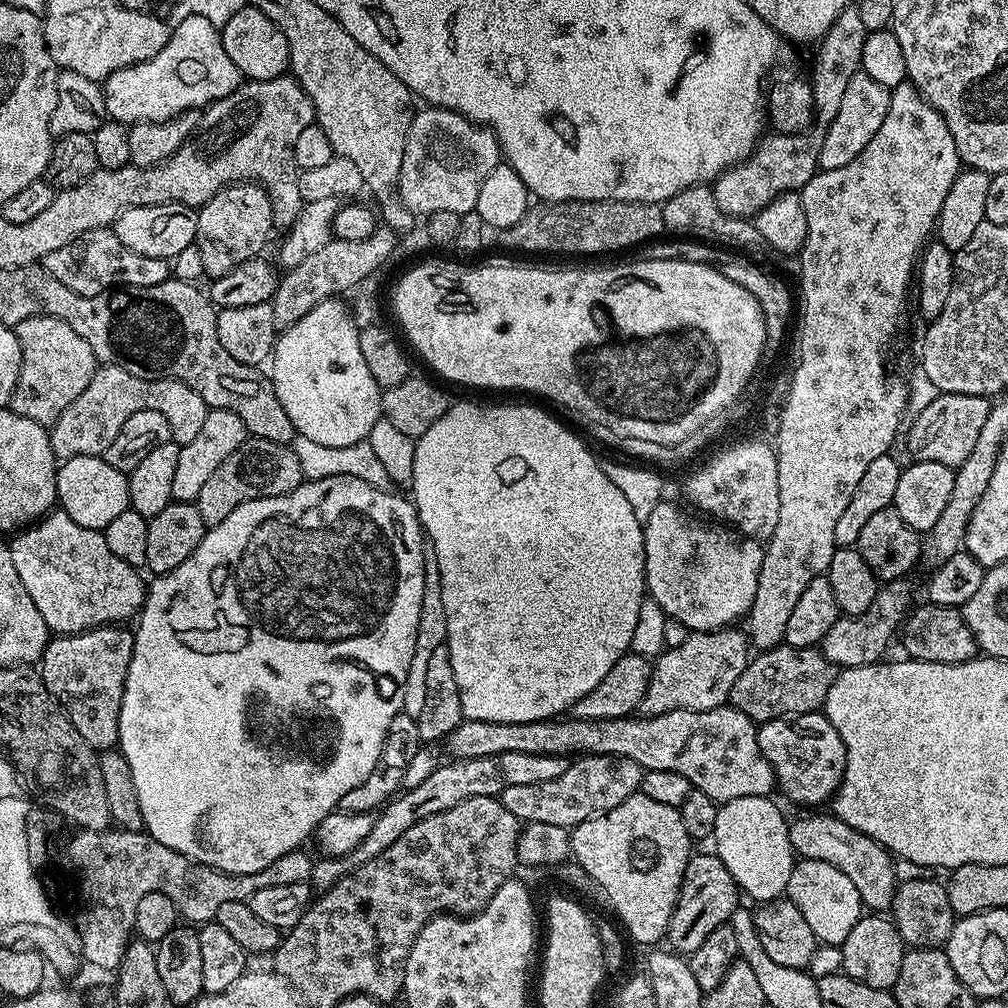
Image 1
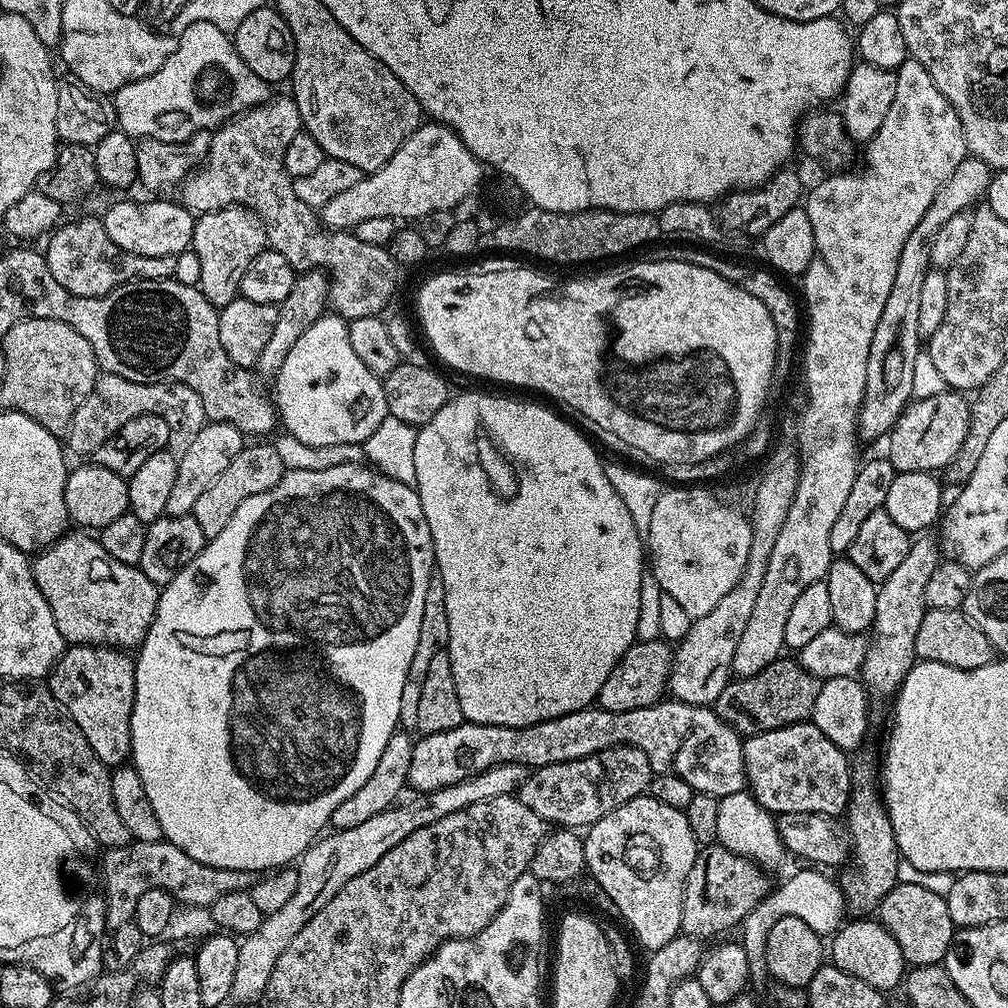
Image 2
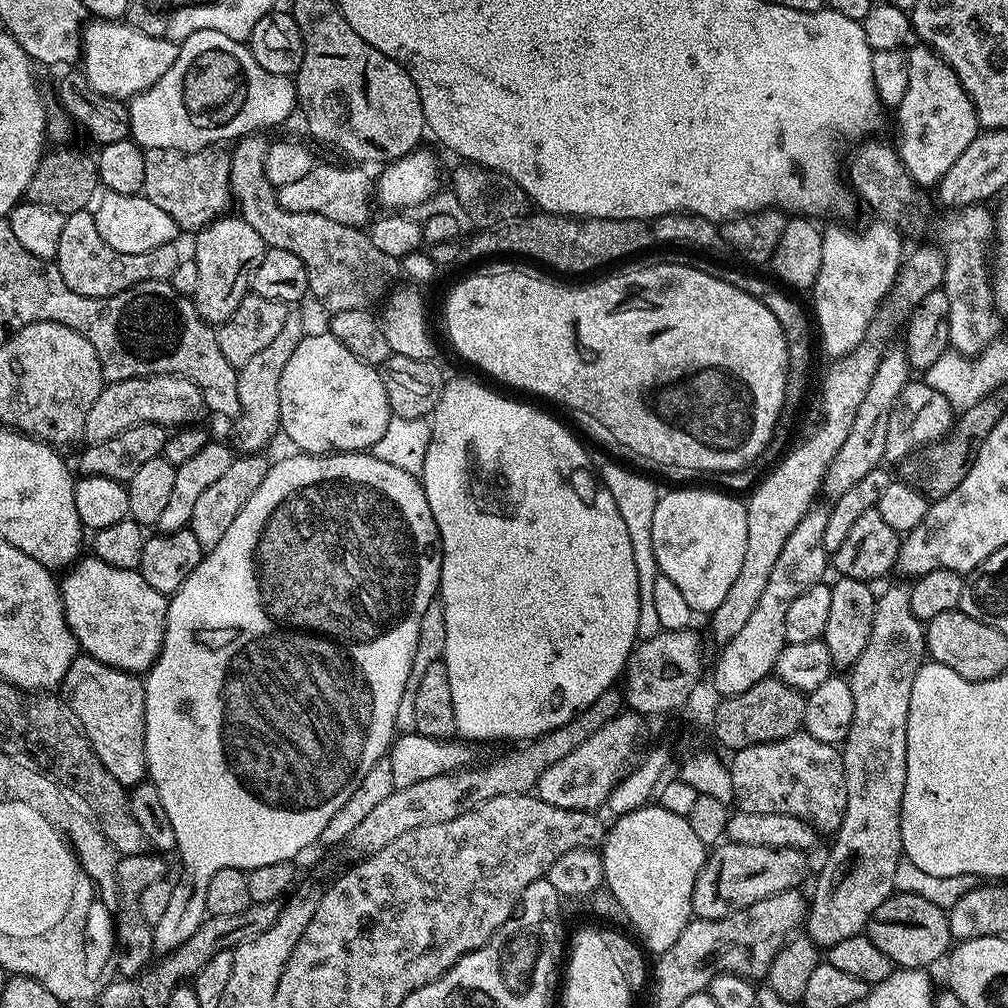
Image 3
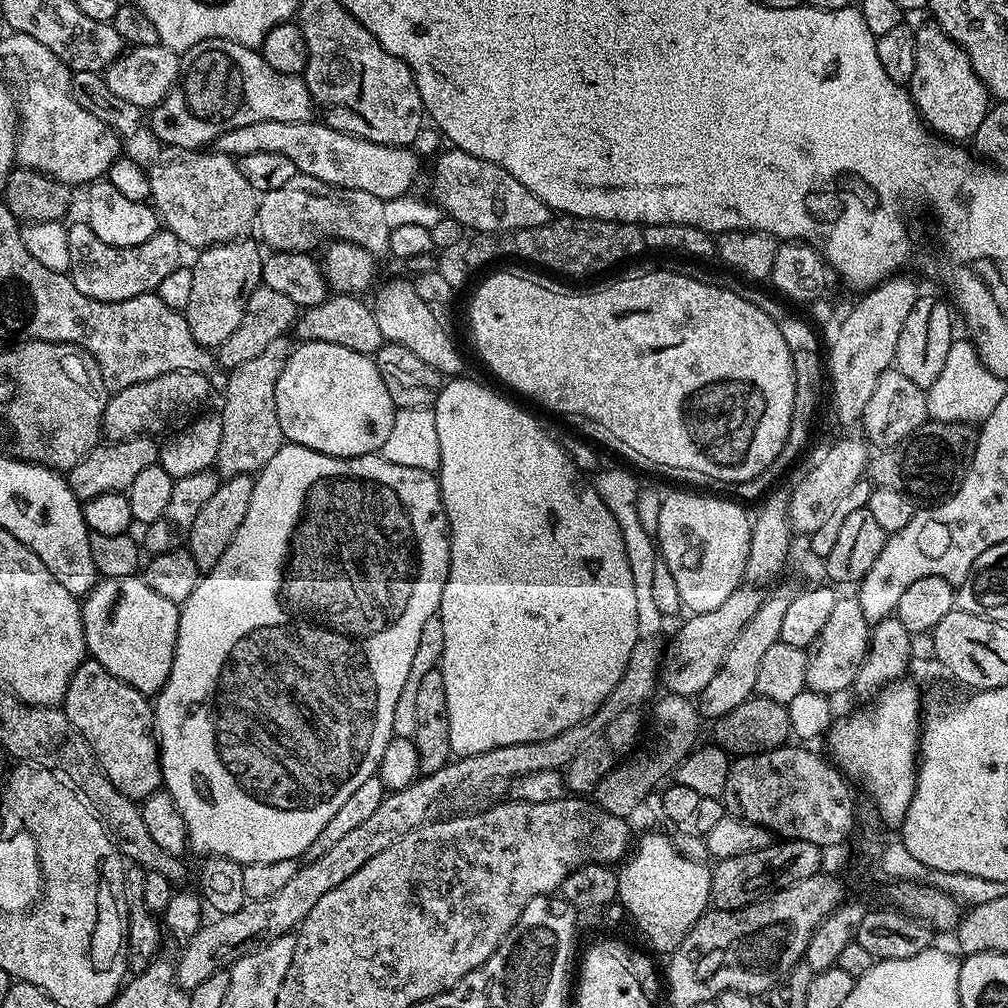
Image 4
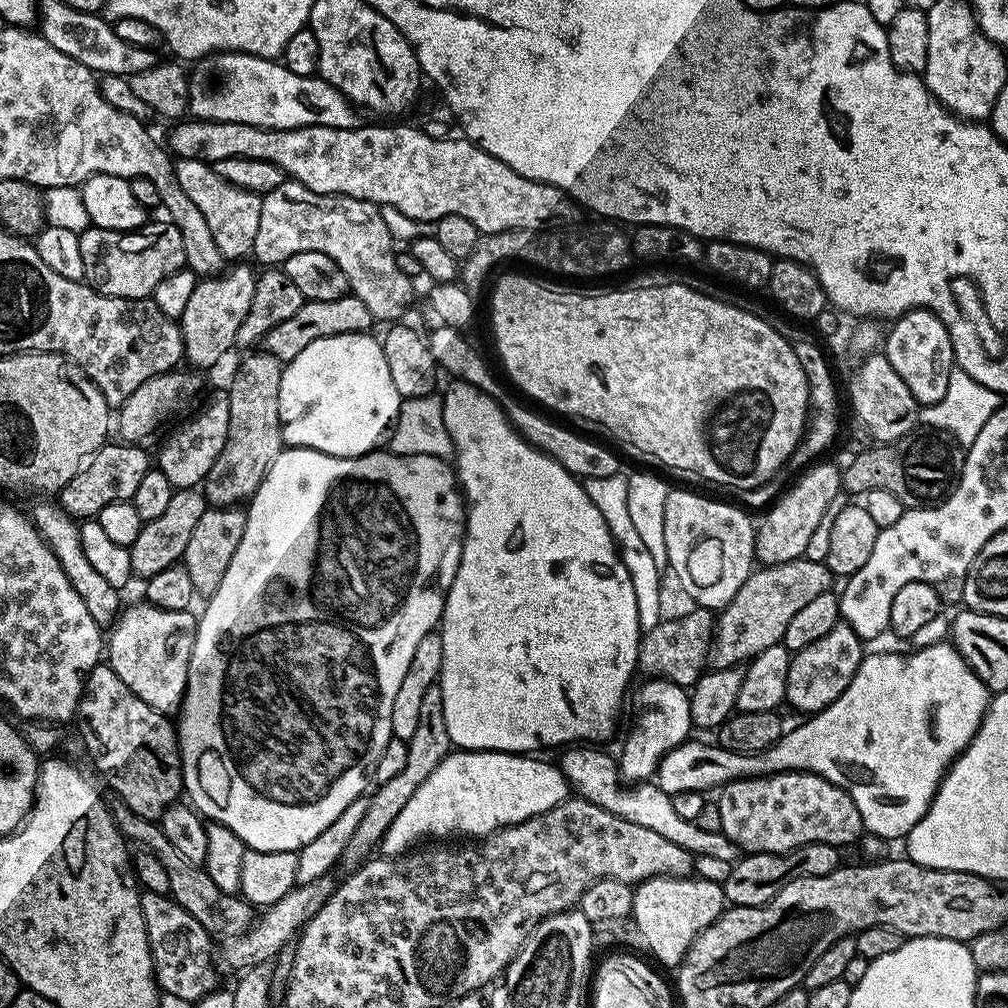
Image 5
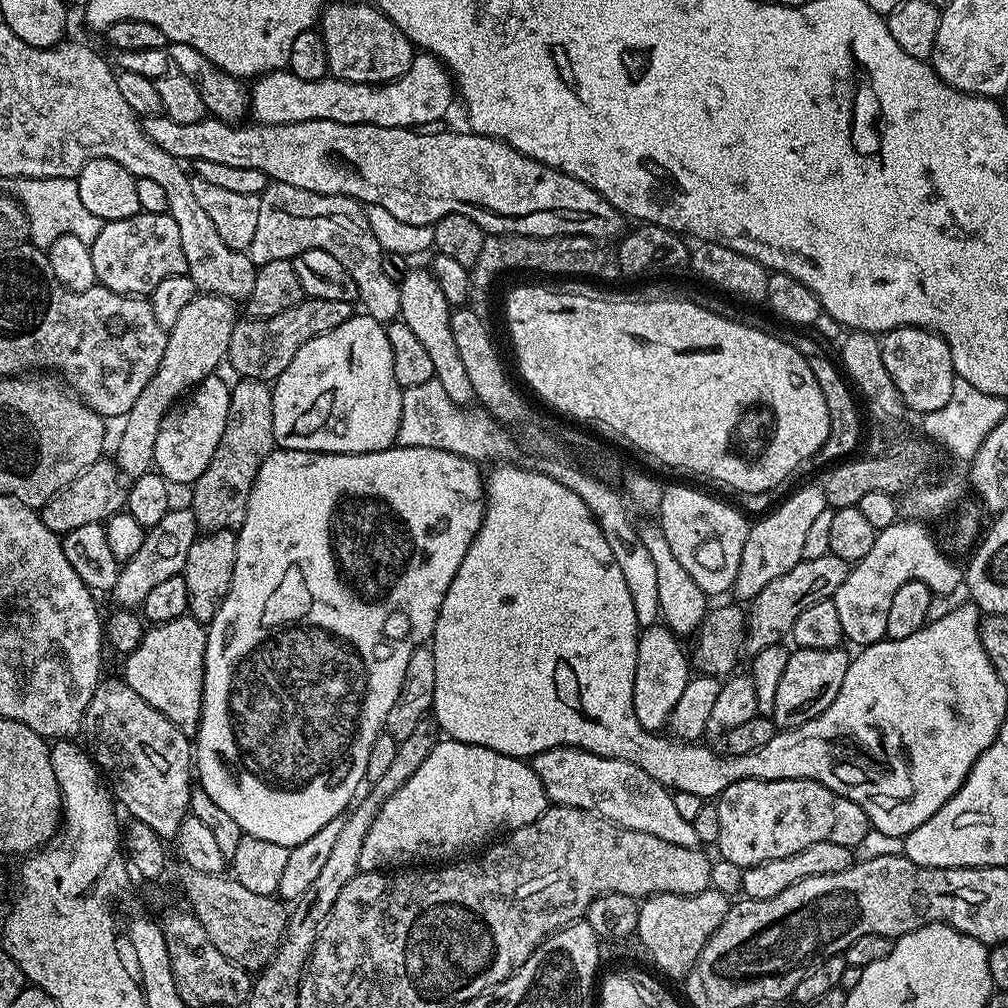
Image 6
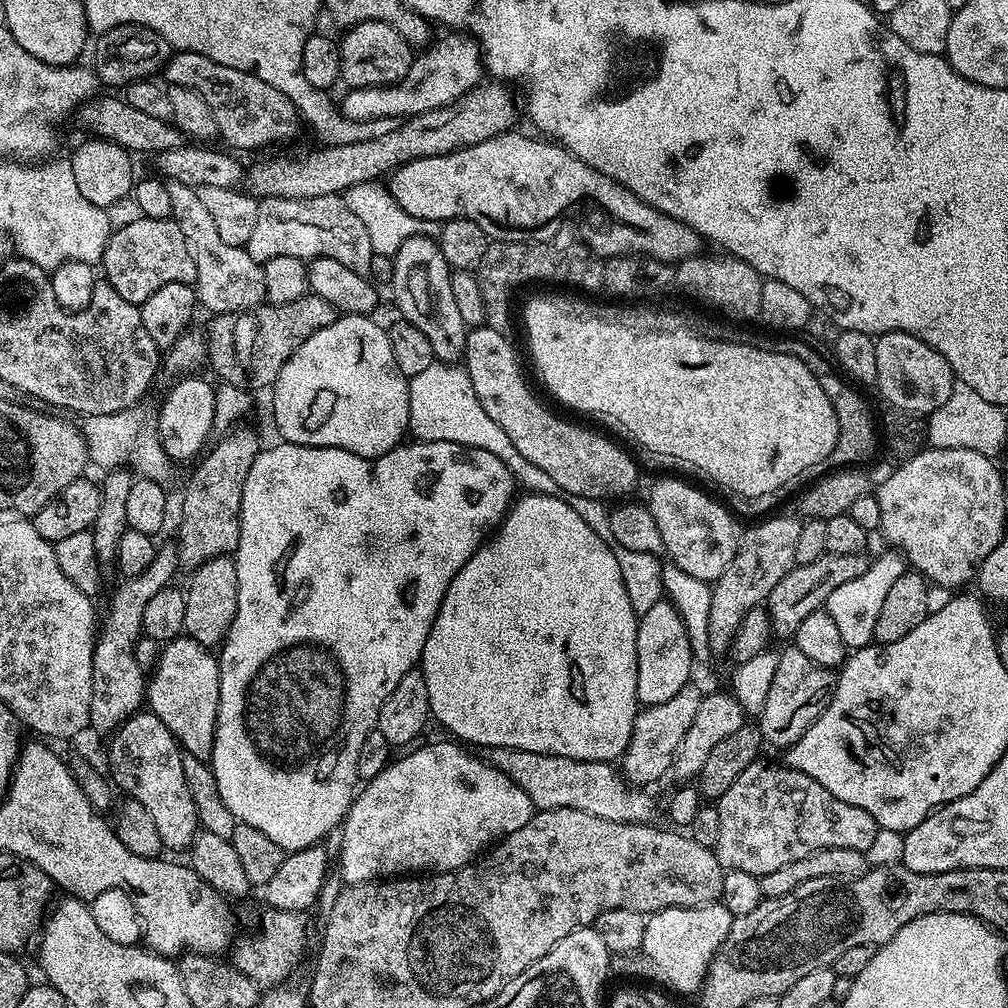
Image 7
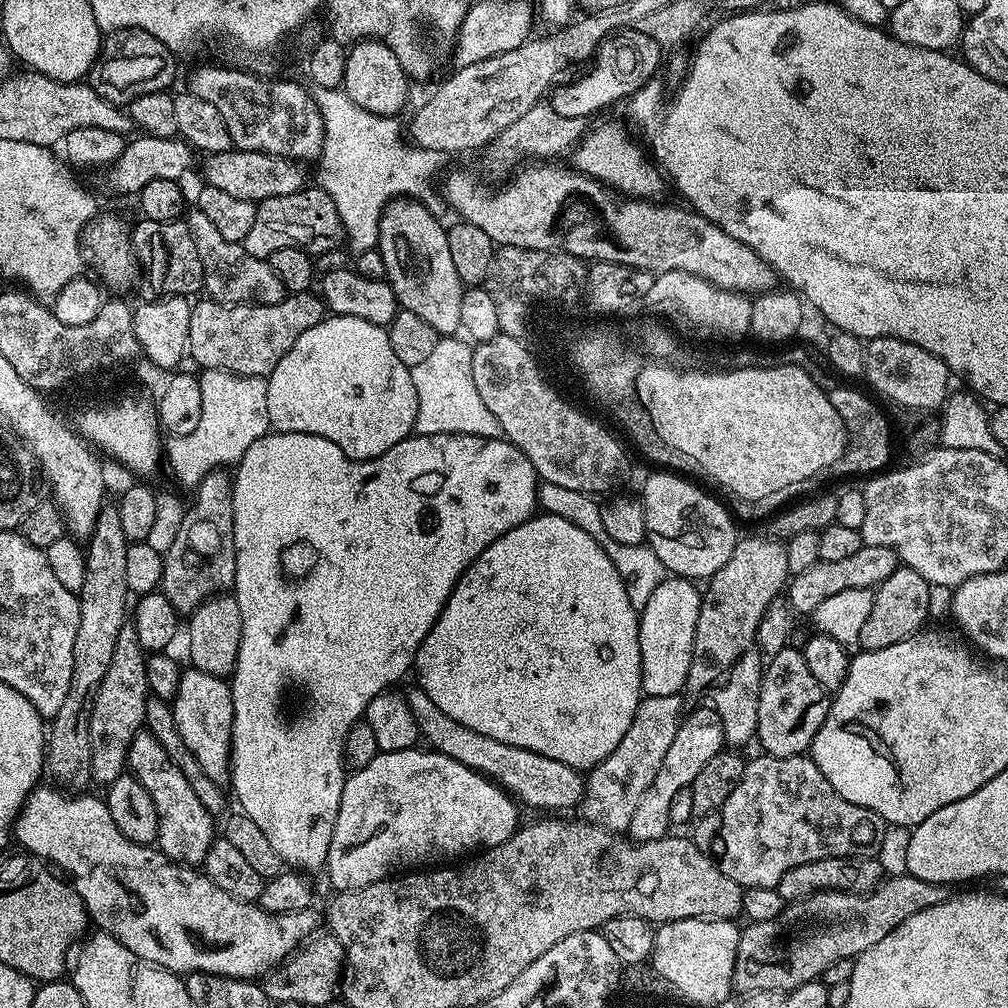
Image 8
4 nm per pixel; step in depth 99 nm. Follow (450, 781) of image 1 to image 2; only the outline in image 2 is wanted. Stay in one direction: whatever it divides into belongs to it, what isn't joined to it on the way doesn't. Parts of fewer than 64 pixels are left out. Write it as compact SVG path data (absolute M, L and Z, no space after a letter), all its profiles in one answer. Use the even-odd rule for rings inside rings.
M506 762L490 766L490 770L482 770L469 780L458 782L454 786L439 788L433 792L412 794L412 797L401 799L391 808L382 810L382 814L374 814L359 826L350 826L329 831L321 835L316 843L305 850L298 861L298 887L294 895L274 914L265 916L258 930L240 940L238 950L238 966L234 970L233 1001L240 1004L252 1004L260 995L268 992L270 974L274 974L274 966L278 966L278 958L282 958L282 950L290 946L290 938L295 938L298 930L350 882L350 878L358 878L358 874L366 874L382 854L390 854L398 842L410 838L414 830L422 830L422 826L430 826L430 822L438 822L438 818L446 818L446 814L454 814L474 802L482 802L499 796L510 796L519 793L522 782L528 777L529 769L525 764Z

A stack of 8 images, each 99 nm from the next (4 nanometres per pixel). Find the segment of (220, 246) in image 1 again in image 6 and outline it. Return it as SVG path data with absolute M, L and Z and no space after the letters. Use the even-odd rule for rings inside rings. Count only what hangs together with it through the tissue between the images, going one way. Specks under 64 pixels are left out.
M197 294L184 307L180 317L174 321L174 326L167 329L166 354L162 354L162 362L154 378L146 382L146 390L138 394L138 402L130 406L128 415L122 420L124 429L120 432L120 441L116 444L116 456L114 455L114 463L121 477L133 481L142 474L153 471L154 441L158 438L162 418L181 397L201 384L207 376L213 375L220 363L225 363L230 338L238 322L236 308L237 305L225 296Z

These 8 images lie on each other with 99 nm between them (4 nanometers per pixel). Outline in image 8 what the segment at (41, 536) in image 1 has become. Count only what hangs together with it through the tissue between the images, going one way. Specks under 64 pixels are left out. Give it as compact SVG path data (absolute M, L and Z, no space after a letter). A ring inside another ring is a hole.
M191 666L180 674L176 697L170 702L174 714L174 726L186 742L186 750L198 758L202 774L210 777L210 782L224 786L229 783L232 771L232 727L234 726L234 706L229 681L222 676L206 674Z

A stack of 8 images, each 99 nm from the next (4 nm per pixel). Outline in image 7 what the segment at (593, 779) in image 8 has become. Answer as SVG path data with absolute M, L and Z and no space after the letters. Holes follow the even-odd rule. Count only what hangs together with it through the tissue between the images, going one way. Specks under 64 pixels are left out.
M688 683L667 702L649 704L637 711L634 730L630 734L630 742L622 757L622 775L629 784L649 786L648 784L662 779L664 775L669 775L678 746L682 746L682 738L686 738L686 730L690 730L694 714L698 714L700 697L697 686Z

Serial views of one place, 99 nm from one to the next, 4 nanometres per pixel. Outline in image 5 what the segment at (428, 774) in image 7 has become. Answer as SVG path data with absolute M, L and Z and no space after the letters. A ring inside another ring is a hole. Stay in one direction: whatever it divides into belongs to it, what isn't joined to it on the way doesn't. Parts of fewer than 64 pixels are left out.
M453 750L447 758L434 766L434 772L410 794L410 800L398 814L378 845L384 856L402 856L413 846L419 845L427 836L432 838L452 838L448 836L464 836L460 838L483 838L500 828L509 828L512 824L521 824L535 816L546 814L563 800L569 799L570 789L560 768L555 764L547 764L544 760L536 760L535 755L518 752L465 752Z

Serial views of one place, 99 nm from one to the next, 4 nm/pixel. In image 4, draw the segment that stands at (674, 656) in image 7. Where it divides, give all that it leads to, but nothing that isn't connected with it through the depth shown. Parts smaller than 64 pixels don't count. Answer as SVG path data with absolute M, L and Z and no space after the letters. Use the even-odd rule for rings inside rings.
M664 694L658 700L651 705L650 724L656 727L656 741L653 742L652 749L641 760L629 759L610 774L606 774L606 778L602 778L602 782L598 782L594 789L595 803L615 816L631 817L631 812L647 798L648 791L697 747L696 739L700 736L700 720L702 721L699 707L687 696Z

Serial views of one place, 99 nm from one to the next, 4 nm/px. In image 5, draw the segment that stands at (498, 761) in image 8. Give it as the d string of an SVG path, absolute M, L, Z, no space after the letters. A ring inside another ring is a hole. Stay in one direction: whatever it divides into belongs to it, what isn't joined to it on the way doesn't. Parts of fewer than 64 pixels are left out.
M568 746L559 753L561 756L560 760L558 759L558 767L568 780L569 789L579 799L594 802L602 806L602 810L610 810L610 814L626 818L626 822L638 822L638 826L646 826L646 830L654 830L654 834L662 834L662 838L674 842L674 846L682 846L687 852L692 853L693 857L709 856L712 860L721 860L724 866L740 859L740 845L730 842L730 838L724 832L702 830L702 826L698 826L696 821L681 818L674 811L671 796L654 782L636 782L631 786L625 786L617 761L613 757L611 760L606 753L599 752L596 748L599 747Z

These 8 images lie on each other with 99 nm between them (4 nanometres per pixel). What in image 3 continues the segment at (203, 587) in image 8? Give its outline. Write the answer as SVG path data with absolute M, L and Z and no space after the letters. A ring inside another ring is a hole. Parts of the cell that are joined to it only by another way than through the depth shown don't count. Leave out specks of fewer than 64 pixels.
M290 314L282 325L282 330L272 339L259 354L254 354L246 366L238 369L238 398L240 399L240 415L235 417L230 444L237 453L256 454L264 448L276 432L281 431L280 403L278 402L278 386L282 382L282 370L286 370L286 362L290 362L294 350L298 350L298 342L302 342L306 329L296 314Z

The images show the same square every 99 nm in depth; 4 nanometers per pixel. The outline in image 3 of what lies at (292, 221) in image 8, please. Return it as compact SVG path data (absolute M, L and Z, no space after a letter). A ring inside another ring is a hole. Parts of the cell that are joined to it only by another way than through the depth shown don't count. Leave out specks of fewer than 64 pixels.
M324 162L317 163L316 167L310 170L310 174L280 188L276 193L278 202L291 212L322 214L344 225L345 229L359 229L369 223L368 203L371 205L374 200L374 184L370 176L368 180L367 174L360 169L363 167L348 167L352 168L339 168L336 164L324 164Z

